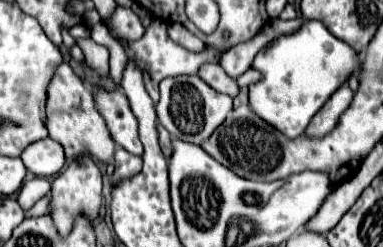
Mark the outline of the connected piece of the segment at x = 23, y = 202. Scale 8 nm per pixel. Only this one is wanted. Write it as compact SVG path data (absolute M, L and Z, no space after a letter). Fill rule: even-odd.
M37 177L37 179L25 181L25 185L23 185L21 191L19 191L17 201L19 201L19 205L27 211L27 209L31 209L31 207L35 205L35 201L39 201L41 197L45 197L47 193L49 193L49 181Z

